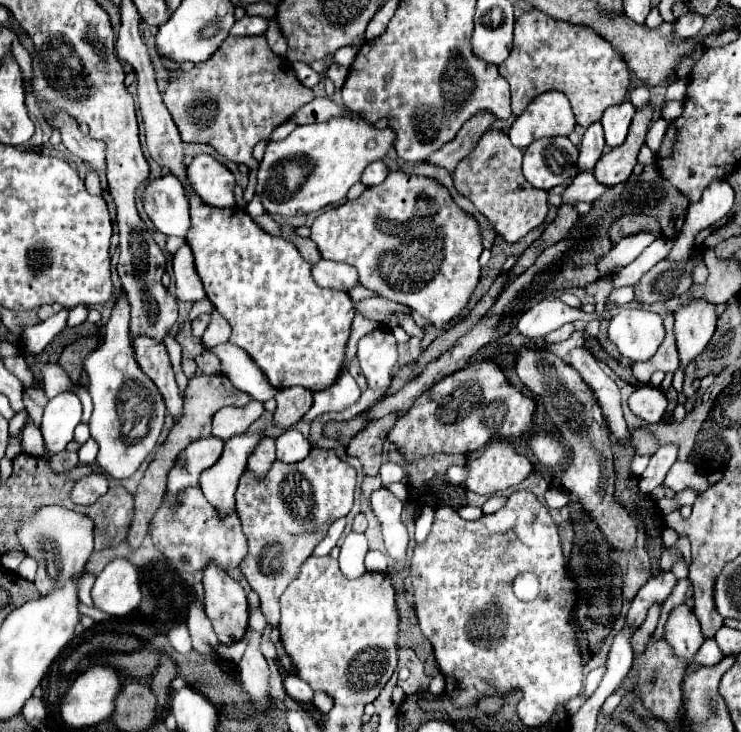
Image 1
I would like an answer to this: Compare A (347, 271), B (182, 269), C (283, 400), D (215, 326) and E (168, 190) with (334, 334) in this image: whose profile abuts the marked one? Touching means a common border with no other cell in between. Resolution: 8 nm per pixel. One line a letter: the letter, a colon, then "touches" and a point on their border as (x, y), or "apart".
A: touches (323, 286)
B: touches (196, 269)
C: touches (295, 386)
D: touches (227, 321)
E: touches (189, 214)

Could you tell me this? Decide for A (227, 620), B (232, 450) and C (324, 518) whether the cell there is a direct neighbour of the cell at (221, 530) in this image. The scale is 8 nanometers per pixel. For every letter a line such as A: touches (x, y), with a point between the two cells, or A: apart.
A: touches (216, 566)
B: touches (212, 504)
C: touches (244, 536)

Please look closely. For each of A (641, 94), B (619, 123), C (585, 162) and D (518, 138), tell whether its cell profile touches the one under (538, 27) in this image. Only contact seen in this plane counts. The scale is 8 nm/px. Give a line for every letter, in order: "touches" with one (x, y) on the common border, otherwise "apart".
A: touches (629, 91)
B: touches (611, 106)
C: touches (593, 122)
D: touches (548, 91)

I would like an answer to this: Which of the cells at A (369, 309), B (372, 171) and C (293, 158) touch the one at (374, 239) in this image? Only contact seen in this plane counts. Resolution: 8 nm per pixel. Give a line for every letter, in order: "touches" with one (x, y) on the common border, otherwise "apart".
A: touches (397, 301)
B: touches (379, 182)
C: touches (331, 205)

